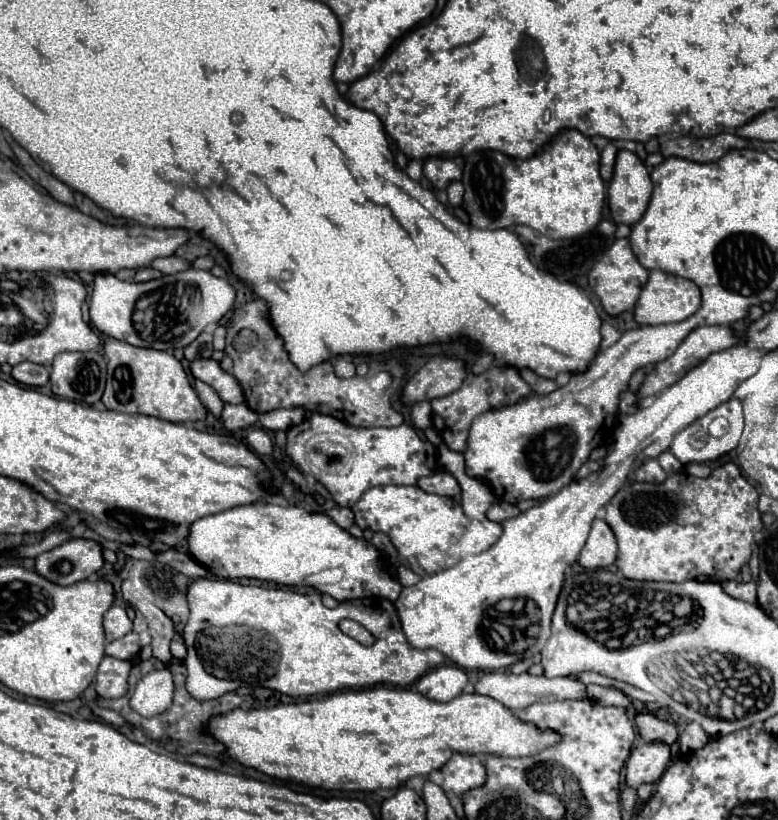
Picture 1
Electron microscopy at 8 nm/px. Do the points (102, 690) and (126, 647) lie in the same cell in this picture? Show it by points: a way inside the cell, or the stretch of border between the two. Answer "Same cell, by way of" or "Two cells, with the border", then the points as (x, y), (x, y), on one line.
Two cells, with the border (105, 655), (115, 657), (116, 659), (134, 661)

